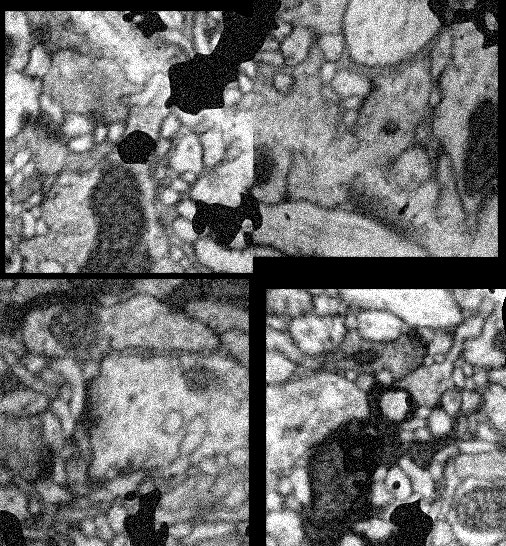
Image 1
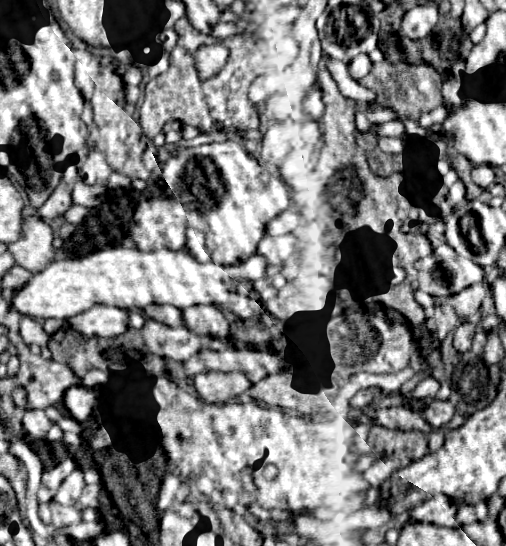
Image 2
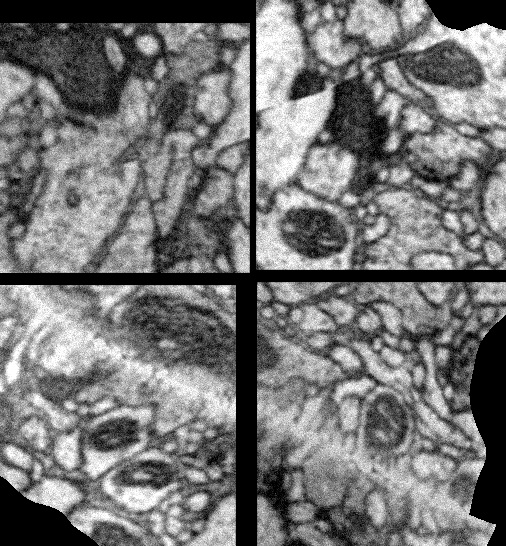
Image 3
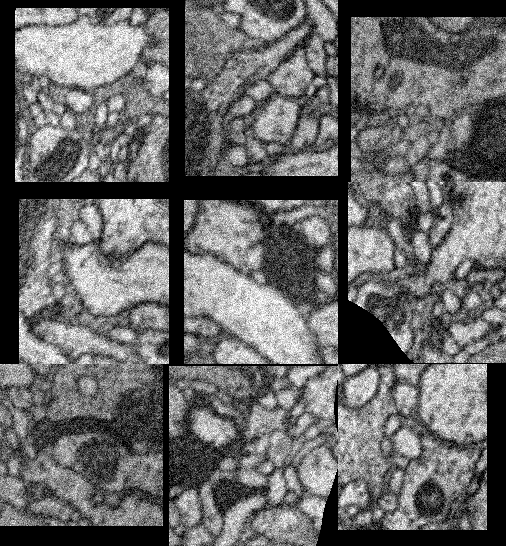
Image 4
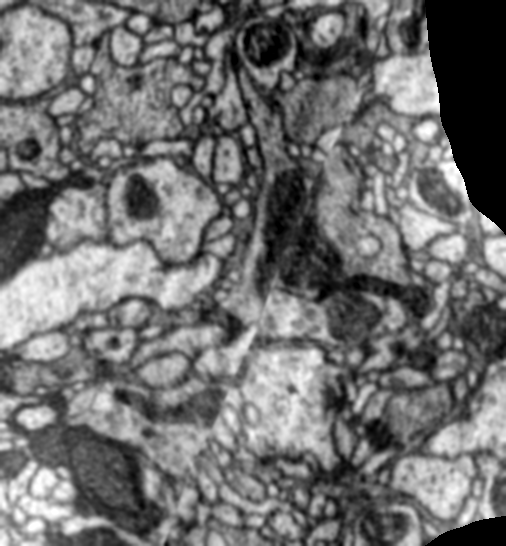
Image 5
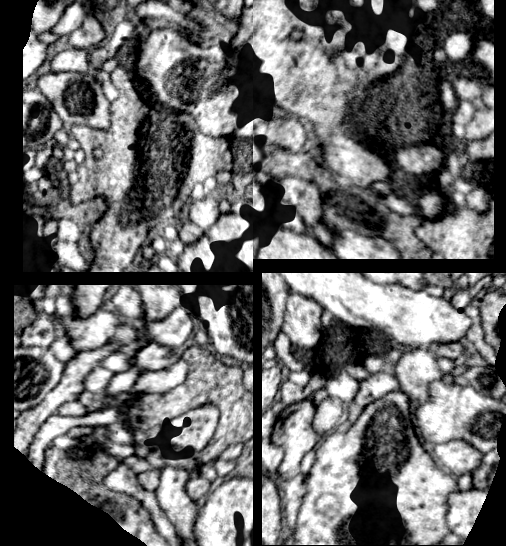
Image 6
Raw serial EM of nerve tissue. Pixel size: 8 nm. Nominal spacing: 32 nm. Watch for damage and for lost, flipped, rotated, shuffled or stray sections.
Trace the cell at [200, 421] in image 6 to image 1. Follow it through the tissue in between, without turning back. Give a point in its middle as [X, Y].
[283, 82]

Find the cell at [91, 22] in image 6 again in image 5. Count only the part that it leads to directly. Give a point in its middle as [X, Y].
[460, 288]

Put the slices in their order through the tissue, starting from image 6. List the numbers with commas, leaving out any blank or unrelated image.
6, 3, 2, 1, 5, 4

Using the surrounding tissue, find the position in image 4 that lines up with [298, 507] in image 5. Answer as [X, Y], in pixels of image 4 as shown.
[471, 311]

